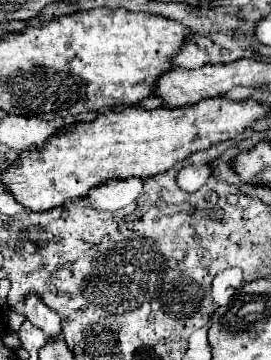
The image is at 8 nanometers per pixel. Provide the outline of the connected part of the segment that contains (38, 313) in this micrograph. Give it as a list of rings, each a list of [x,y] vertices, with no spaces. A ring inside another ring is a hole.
[[[28,293],[24,315],[26,315],[26,319],[28,319],[34,327],[42,329],[42,331],[46,333],[46,337],[52,337],[52,339],[54,339],[54,337],[58,337],[58,335],[62,333],[62,331],[60,331],[60,317],[58,317],[52,309],[48,309],[48,307],[38,299],[36,293]]]

